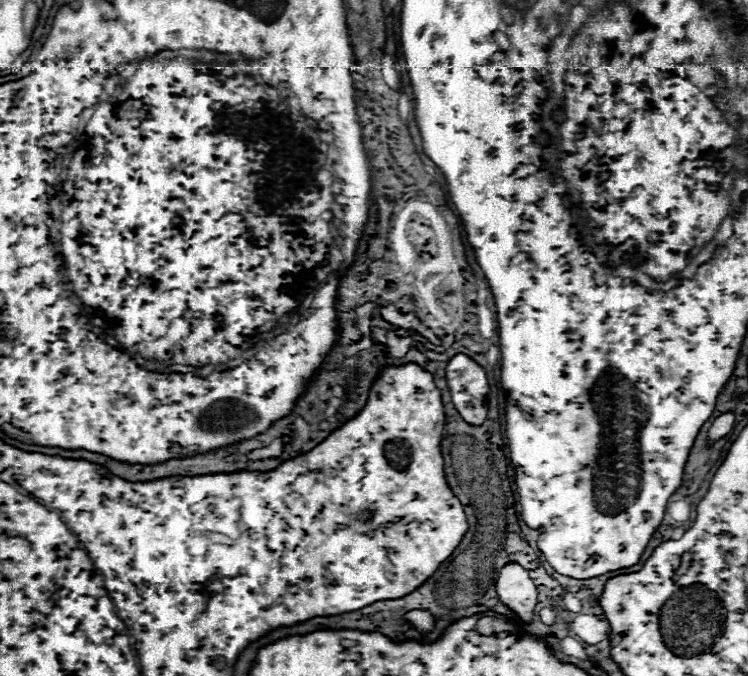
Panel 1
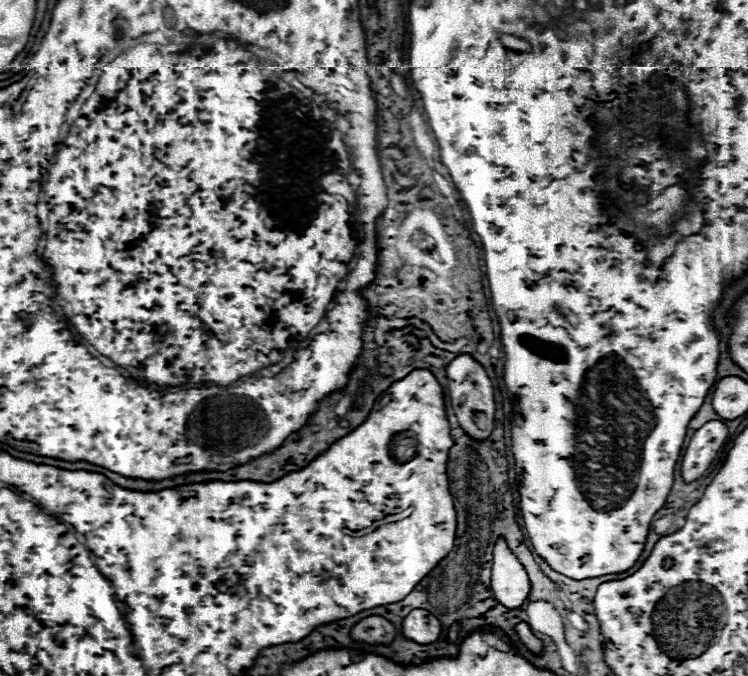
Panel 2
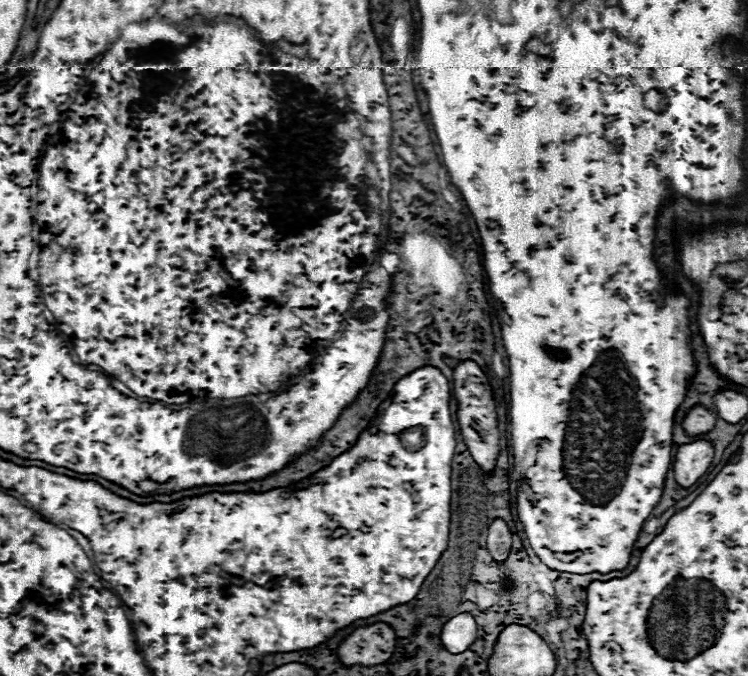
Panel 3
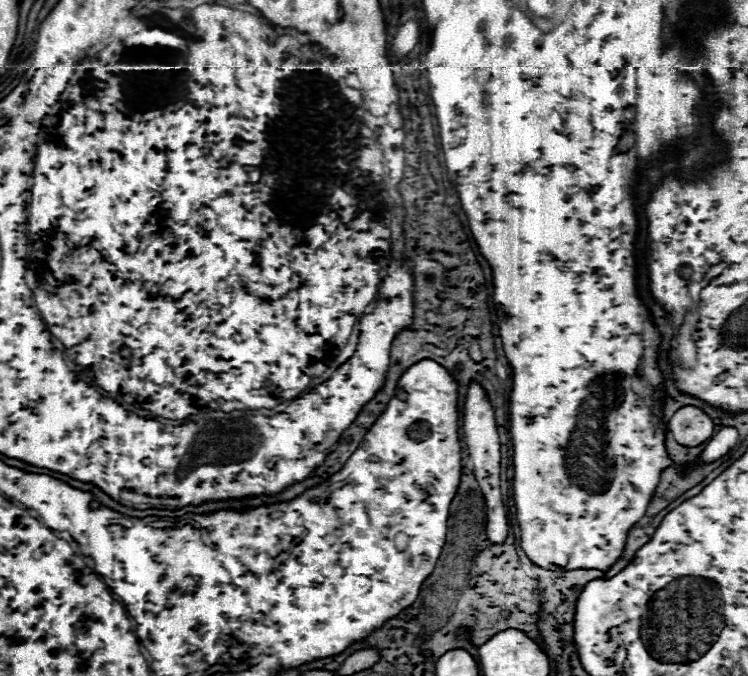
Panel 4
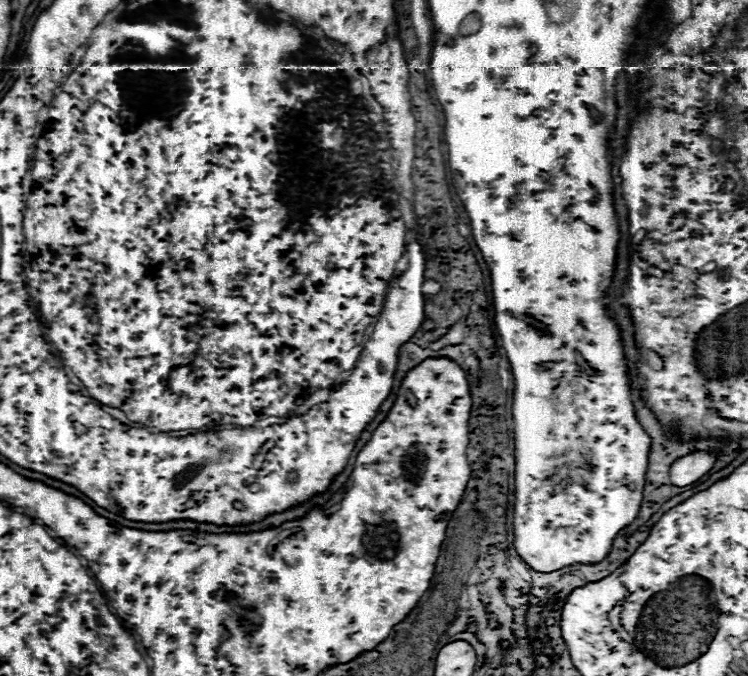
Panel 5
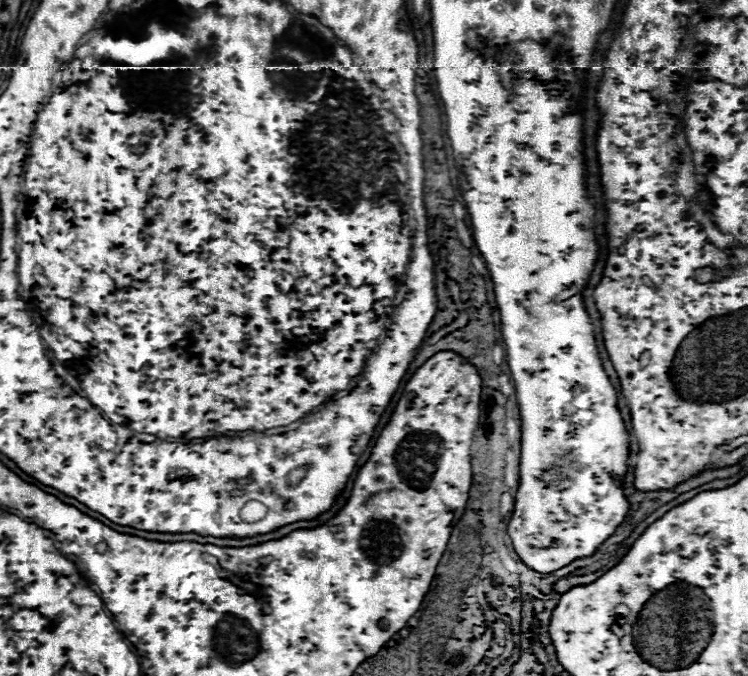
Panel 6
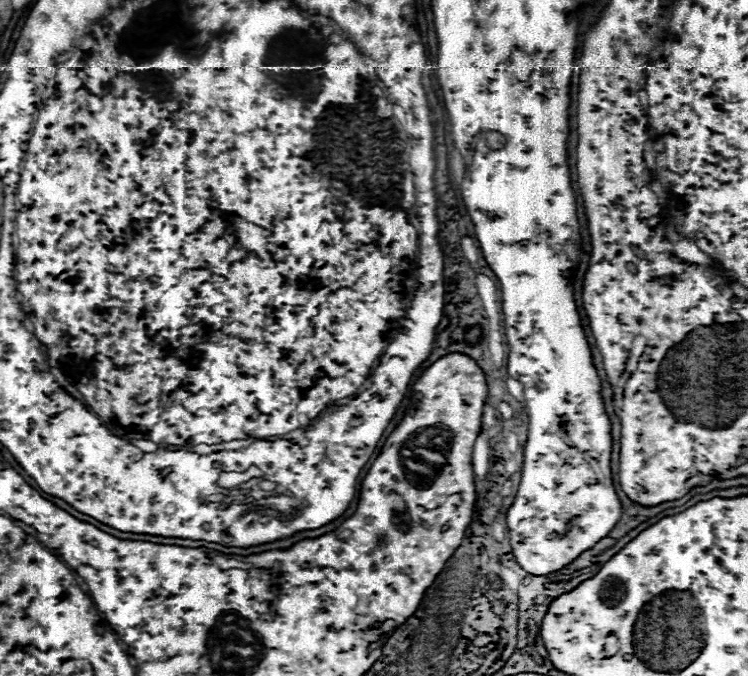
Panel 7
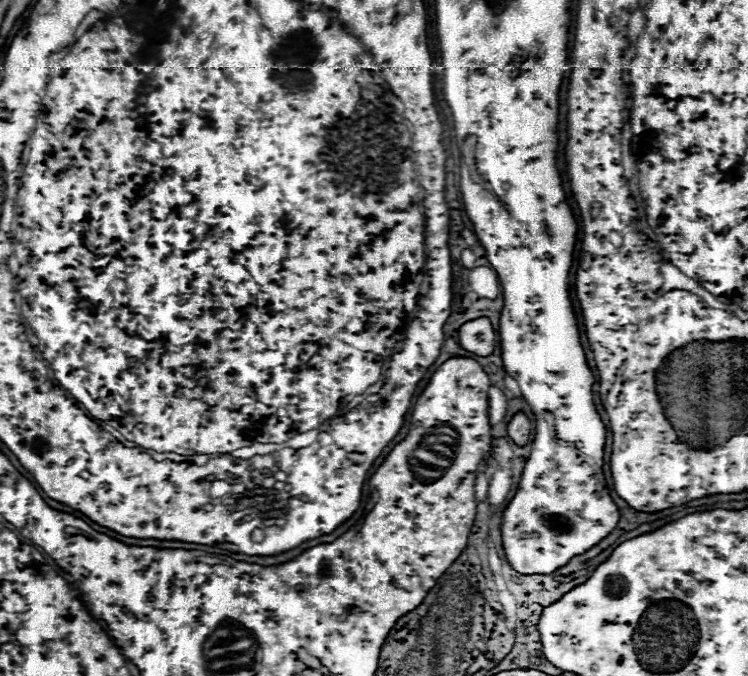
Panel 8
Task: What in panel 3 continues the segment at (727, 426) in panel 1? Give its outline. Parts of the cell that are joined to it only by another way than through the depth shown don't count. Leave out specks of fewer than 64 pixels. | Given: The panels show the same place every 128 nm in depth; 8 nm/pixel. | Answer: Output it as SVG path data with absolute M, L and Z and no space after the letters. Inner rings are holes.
M704 439L679 446L673 465L676 482L684 488L692 486L707 471L713 458L713 445Z

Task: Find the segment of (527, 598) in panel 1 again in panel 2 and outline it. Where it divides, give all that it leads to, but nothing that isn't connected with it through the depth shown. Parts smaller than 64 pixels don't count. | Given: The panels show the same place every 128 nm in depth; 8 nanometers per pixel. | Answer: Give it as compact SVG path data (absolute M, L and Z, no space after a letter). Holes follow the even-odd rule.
M498 540L494 546L492 592L506 608L520 608L530 596L528 574L504 540ZM520 622L518 626L516 626L516 632L518 632L518 636L520 636L520 642L528 648L528 650L532 650L532 652L540 652L542 650L542 642L532 634L532 628L526 624L526 622Z

